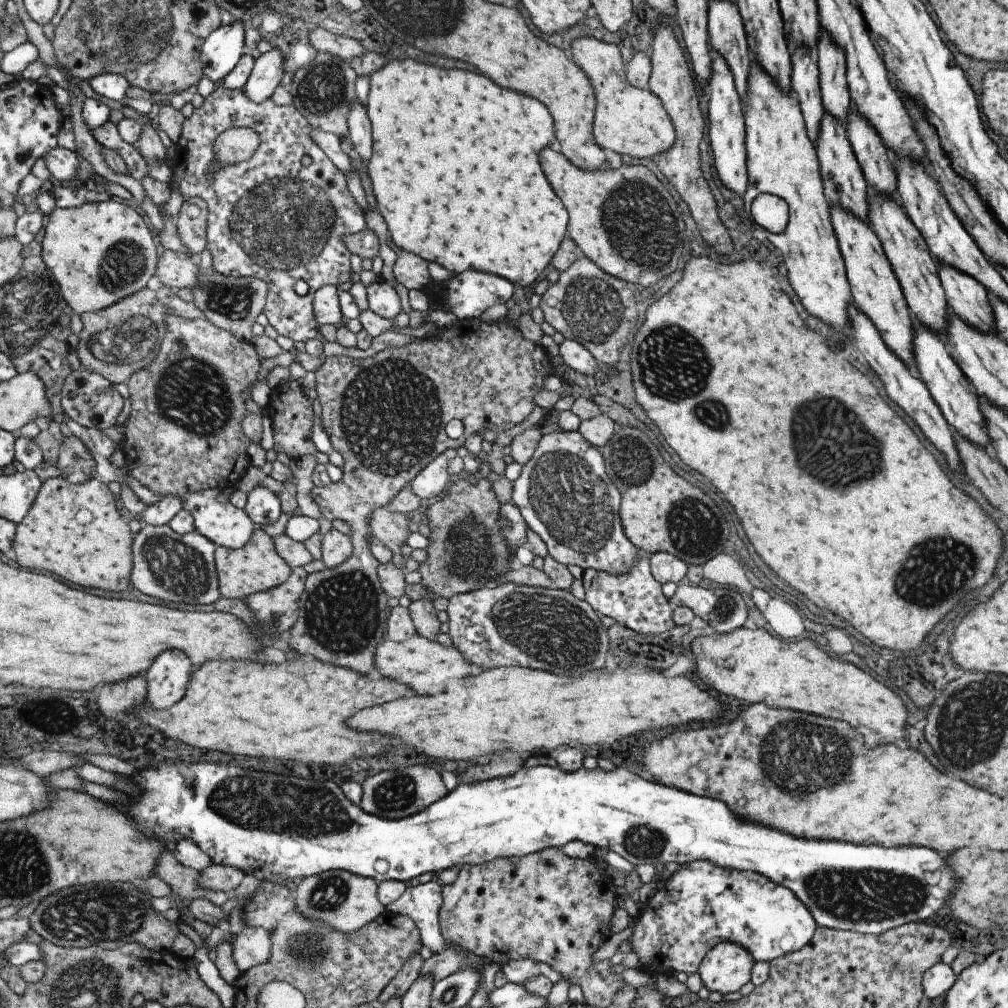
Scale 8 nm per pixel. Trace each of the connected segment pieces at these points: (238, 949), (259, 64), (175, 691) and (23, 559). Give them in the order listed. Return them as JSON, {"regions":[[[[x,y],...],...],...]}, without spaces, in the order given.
{"regions":[[[[245,927],[232,940],[231,959],[238,973],[265,964],[269,960],[269,954],[271,940],[263,928]]],[[[275,47],[254,60],[251,73],[243,86],[243,94],[251,102],[261,103],[270,98],[283,76],[284,60],[282,53]]],[[[181,650],[161,652],[153,668],[145,672],[147,694],[144,702],[153,710],[165,710],[183,698],[191,672],[191,662]]],[[[63,476],[45,480],[28,515],[17,524],[13,546],[21,566],[53,572],[85,588],[129,590],[135,558],[131,546],[136,539],[117,510],[119,502],[99,477],[77,484]]]]}

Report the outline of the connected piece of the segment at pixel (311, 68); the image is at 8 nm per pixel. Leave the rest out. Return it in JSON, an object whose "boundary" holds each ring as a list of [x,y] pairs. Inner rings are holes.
{"boundary":[[[317,52],[317,60],[297,68],[291,78],[288,91],[291,94],[291,105],[313,129],[331,133],[341,138],[347,135],[347,114],[349,104],[355,100],[354,83],[356,74],[347,62],[325,52]]]}

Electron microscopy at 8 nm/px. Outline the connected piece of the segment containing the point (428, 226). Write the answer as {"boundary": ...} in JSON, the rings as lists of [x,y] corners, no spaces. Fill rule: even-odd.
{"boundary":[[[391,60],[387,62],[383,68],[375,70],[369,74],[369,95],[367,96],[367,105],[364,106],[366,109],[366,116],[369,120],[371,136],[372,136],[372,150],[371,157],[367,161],[367,175],[371,180],[371,187],[373,188],[373,197],[375,198],[375,204],[377,211],[381,218],[383,218],[384,224],[386,225],[386,230],[389,231],[389,238],[393,241],[395,246],[399,249],[403,249],[408,253],[415,254],[419,256],[422,260],[427,263],[435,263],[445,268],[447,272],[452,275],[460,275],[461,272],[466,272],[467,270],[475,270],[480,272],[485,272],[487,274],[493,274],[493,276],[499,276],[499,278],[505,278],[507,282],[511,284],[518,284],[521,288],[529,286],[533,281],[537,280],[541,276],[541,272],[545,270],[547,264],[552,260],[553,254],[558,250],[561,240],[566,237],[566,227],[568,222],[568,213],[565,210],[563,204],[559,201],[559,198],[555,196],[549,182],[545,180],[545,176],[541,174],[541,168],[537,164],[537,152],[541,148],[547,148],[549,146],[549,138],[553,136],[555,138],[555,130],[553,130],[553,122],[551,122],[551,116],[547,112],[547,108],[537,102],[535,98],[531,96],[523,96],[519,92],[513,92],[513,90],[505,90],[505,88],[499,88],[497,84],[493,84],[489,78],[485,78],[483,74],[477,74],[477,72],[469,72],[469,70],[459,70],[459,68],[437,68],[437,66],[429,66],[429,64],[421,64],[417,60]]]}

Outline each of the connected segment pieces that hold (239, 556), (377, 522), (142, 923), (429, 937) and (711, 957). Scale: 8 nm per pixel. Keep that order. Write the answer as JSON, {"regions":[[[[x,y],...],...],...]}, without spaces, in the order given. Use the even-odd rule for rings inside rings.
{"regions":[[[[258,526],[255,527],[249,541],[239,549],[216,547],[214,568],[218,590],[225,599],[245,599],[247,596],[270,590],[282,584],[290,574],[287,564],[277,556],[273,540]]],[[[385,507],[375,508],[369,514],[369,532],[372,538],[385,546],[391,552],[391,564],[405,572],[403,558],[401,558],[401,546],[409,536],[410,520],[405,513],[393,513],[385,510]]],[[[101,882],[64,888],[44,898],[28,918],[34,932],[63,948],[98,946],[116,950],[129,942],[137,942],[152,952],[170,951],[172,941],[181,934],[177,922],[168,922],[155,912],[149,906],[149,898],[131,882]]],[[[434,876],[425,884],[409,886],[385,911],[407,916],[417,928],[420,946],[427,947],[433,955],[447,946],[438,926],[437,910],[441,906],[442,885]]],[[[717,942],[699,962],[697,975],[702,986],[721,995],[738,991],[750,980],[753,956],[735,942]]]]}

